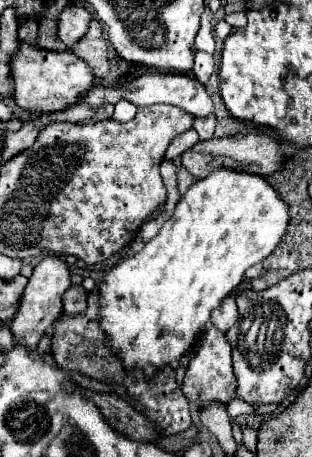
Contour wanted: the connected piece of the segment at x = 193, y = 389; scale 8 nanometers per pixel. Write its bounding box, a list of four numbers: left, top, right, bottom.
[180,322,236,408]

